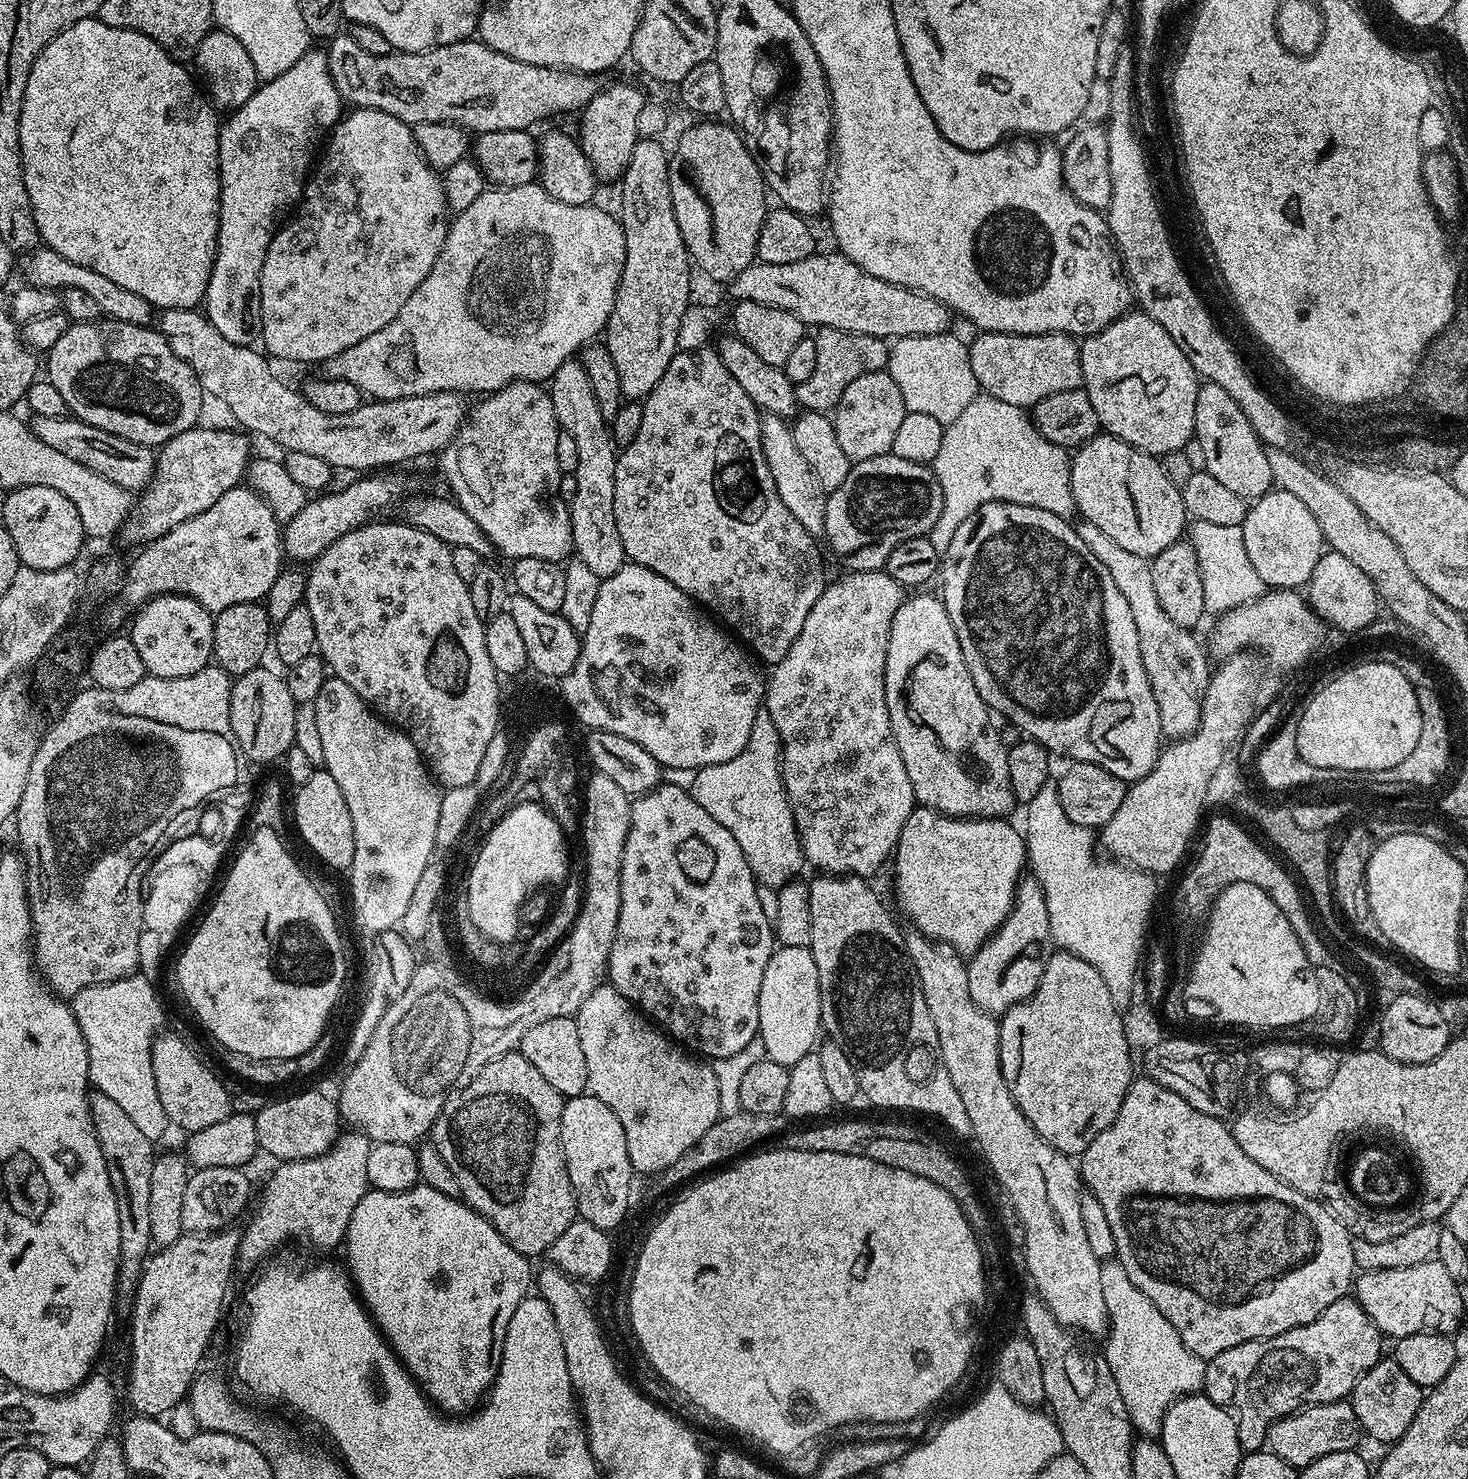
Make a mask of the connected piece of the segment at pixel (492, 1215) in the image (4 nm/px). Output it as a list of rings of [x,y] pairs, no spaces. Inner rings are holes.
[[[513,1050],[502,1054],[497,1060],[489,1060],[469,1084],[465,1084],[459,1090],[453,1091],[448,1099],[444,1101],[442,1110],[438,1114],[430,1133],[430,1143],[438,1150],[438,1154],[442,1154],[442,1159],[445,1160],[446,1166],[450,1166],[454,1178],[458,1178],[460,1196],[464,1203],[469,1208],[473,1208],[479,1216],[485,1216],[496,1227],[498,1234],[502,1234],[502,1238],[506,1238],[506,1242],[510,1242],[510,1246],[514,1246],[514,1250],[518,1250],[529,1258],[543,1257],[551,1244],[561,1237],[562,1232],[578,1216],[576,1195],[570,1186],[570,1174],[566,1170],[566,1158],[560,1141],[562,1138],[564,1102],[565,1097],[560,1096],[558,1090],[554,1090],[554,1086],[550,1086],[550,1082],[546,1082],[546,1078],[542,1078],[542,1074],[538,1074],[538,1070],[534,1070],[534,1066],[530,1066],[530,1062],[526,1062],[524,1055],[519,1050]]]

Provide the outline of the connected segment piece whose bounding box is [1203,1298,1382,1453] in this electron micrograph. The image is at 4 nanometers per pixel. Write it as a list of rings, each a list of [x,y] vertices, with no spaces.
[[[1354,1298],[1326,1306],[1314,1322],[1265,1340],[1230,1346],[1206,1363],[1203,1395],[1232,1413],[1238,1442],[1245,1453],[1265,1447],[1268,1431],[1283,1416],[1308,1407],[1351,1397],[1358,1378],[1382,1359],[1382,1334]]]

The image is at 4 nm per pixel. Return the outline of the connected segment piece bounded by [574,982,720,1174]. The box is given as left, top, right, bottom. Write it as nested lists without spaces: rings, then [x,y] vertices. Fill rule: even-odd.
[[[608,982],[601,983],[593,990],[590,998],[582,1002],[574,1019],[578,1026],[578,1038],[582,1041],[582,1054],[586,1057],[588,1092],[618,1114],[618,1122],[622,1122],[622,1130],[626,1130],[626,1150],[630,1154],[633,1173],[664,1172],[720,1118],[718,1081],[711,1063],[673,1043],[659,1027],[653,1026],[641,1015],[635,1004],[618,994],[618,990]]]

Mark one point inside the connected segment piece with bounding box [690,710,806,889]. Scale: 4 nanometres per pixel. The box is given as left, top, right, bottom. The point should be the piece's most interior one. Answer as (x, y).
(747, 795)

